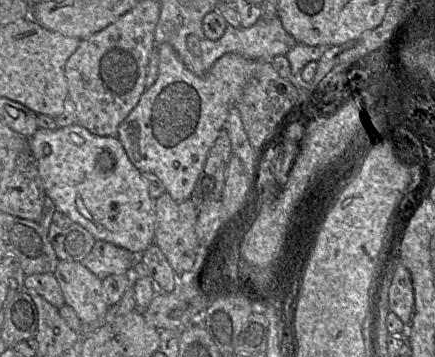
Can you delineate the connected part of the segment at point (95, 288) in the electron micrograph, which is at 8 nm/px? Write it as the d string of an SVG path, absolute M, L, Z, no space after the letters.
M59 260L54 275L60 285L65 304L72 307L82 323L103 320L109 306L102 280L81 262Z

